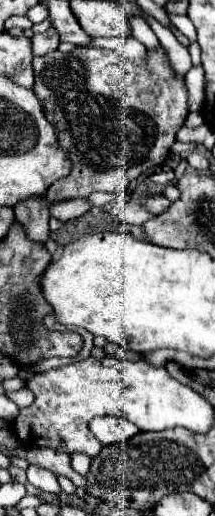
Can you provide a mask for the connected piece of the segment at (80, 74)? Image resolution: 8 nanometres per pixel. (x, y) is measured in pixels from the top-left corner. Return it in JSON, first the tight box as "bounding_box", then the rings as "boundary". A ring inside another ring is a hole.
{"bounding_box":[32,46,188,202],"boundary":[[[162,46],[148,48],[144,66],[134,66],[114,50],[102,48],[74,48],[72,52],[52,52],[34,58],[36,84],[32,92],[40,100],[48,122],[58,130],[58,144],[68,152],[72,170],[64,180],[56,180],[46,192],[46,200],[62,202],[72,198],[86,198],[92,192],[124,192],[128,178],[134,180],[152,166],[164,162],[172,140],[180,130],[180,122],[188,116],[188,90],[184,76],[172,70],[168,52]]]}

